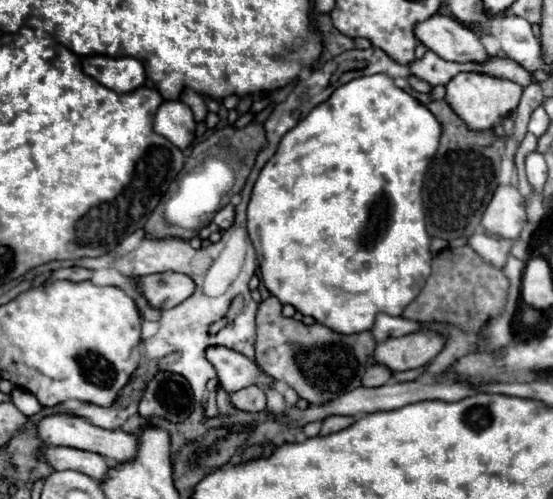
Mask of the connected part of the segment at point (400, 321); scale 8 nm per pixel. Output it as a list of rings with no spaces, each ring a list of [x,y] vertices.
[[[380,314],[376,318],[376,324],[372,328],[372,334],[376,338],[376,342],[382,342],[390,336],[406,336],[412,332],[422,330],[422,326],[414,320],[402,318],[402,316],[388,316],[388,314]]]

